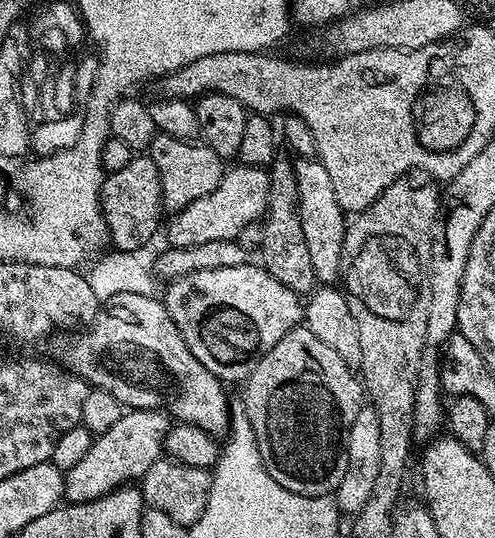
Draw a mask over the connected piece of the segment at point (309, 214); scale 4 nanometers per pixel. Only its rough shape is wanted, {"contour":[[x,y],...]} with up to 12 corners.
{"contour":[[324,161],[295,173],[301,230],[316,281],[339,276],[349,220]]}

